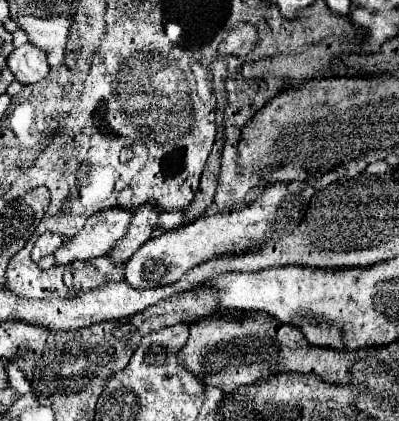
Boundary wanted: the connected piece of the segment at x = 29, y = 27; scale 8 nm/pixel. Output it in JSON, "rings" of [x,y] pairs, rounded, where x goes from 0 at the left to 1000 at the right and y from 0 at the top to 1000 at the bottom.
{"rings":[[[50,38],[45,62],[70,81],[75,105],[105,114],[120,133],[125,157],[155,157],[160,114],[175,81],[180,48],[175,43],[85,43],[85,38]]]}

